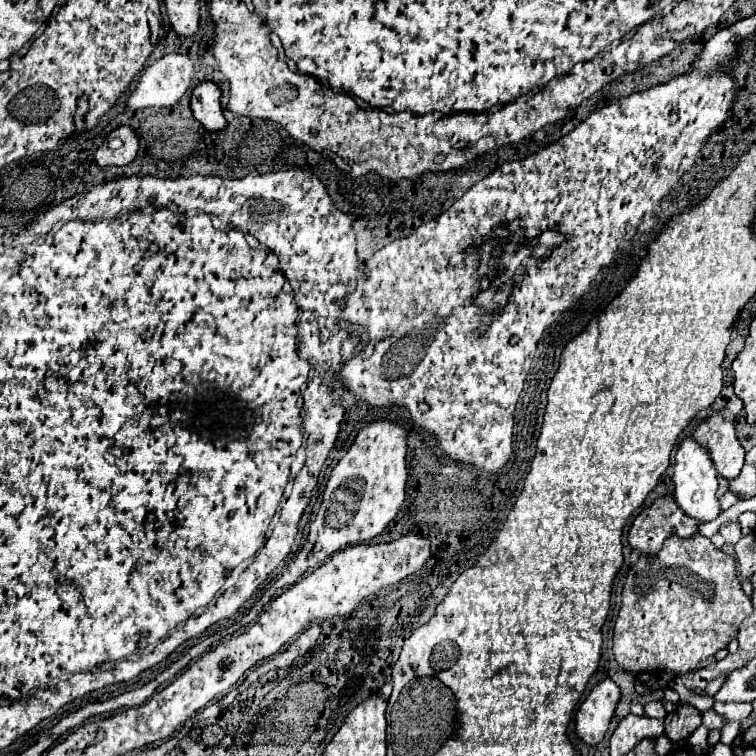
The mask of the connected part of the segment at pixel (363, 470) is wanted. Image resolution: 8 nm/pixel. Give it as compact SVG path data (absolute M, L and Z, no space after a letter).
M374 420L358 432L346 456L332 470L316 520L309 526L306 543L300 555L287 565L288 570L277 580L277 588L293 585L306 571L310 572L308 570L316 568L342 548L368 542L386 530L406 498L406 450L406 430L394 422Z

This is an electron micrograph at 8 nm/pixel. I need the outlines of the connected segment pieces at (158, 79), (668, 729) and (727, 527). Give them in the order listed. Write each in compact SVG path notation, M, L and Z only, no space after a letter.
M168 54L154 60L140 74L136 88L126 96L128 108L160 108L176 104L192 82L192 60L182 54Z
M680 702L678 708L664 718L664 734L672 742L678 742L678 740L688 738L700 724L702 724L700 710L696 710L690 704Z
M732 520L732 522L728 522L728 524L722 524L722 526L720 526L720 534L724 536L724 540L726 540L726 542L736 544L736 542L742 538L738 520Z

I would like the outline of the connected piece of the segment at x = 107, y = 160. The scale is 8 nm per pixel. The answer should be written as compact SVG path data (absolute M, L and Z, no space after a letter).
M118 126L106 138L106 142L94 152L98 166L124 166L136 158L138 136L130 126Z

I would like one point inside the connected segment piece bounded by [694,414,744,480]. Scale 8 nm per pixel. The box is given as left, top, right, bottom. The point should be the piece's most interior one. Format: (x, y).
(728, 456)

